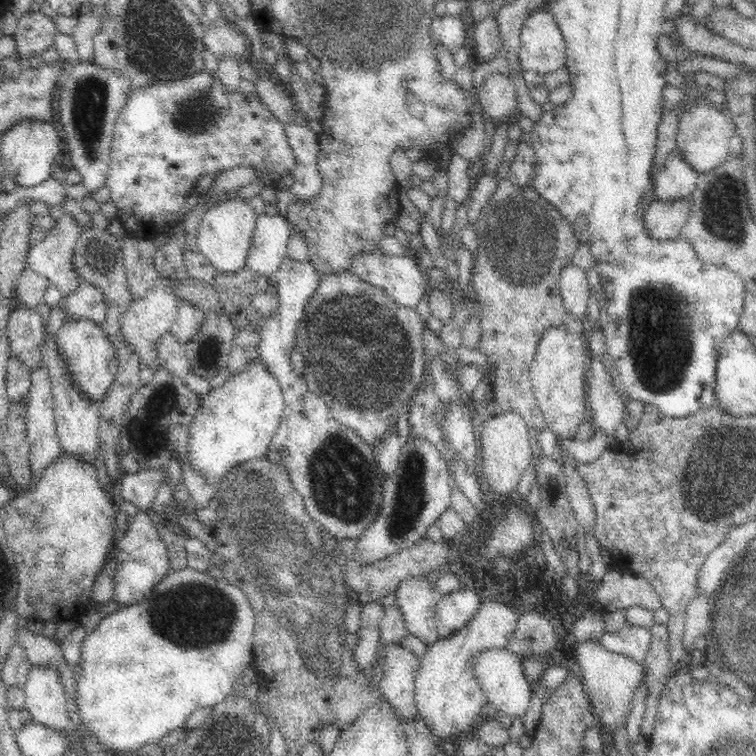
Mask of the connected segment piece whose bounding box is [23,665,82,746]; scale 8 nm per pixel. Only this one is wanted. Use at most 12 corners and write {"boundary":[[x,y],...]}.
{"boundary":[[32,666],[24,684],[34,723],[81,737],[56,666]]}

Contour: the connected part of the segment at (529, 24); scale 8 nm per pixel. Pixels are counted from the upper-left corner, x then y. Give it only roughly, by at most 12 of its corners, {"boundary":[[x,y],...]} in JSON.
{"boundary":[[533,11],[520,34],[520,61],[540,75],[567,64],[561,30]]}

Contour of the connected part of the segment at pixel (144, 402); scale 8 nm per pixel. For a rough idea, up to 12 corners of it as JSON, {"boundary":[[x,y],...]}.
{"boundary":[[167,370],[130,400],[117,442],[123,474],[183,462],[191,514],[216,492],[188,467],[202,402]]}

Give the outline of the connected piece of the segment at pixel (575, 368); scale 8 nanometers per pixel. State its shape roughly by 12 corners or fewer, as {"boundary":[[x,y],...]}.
{"boundary":[[548,328],[530,375],[546,428],[575,440],[591,420],[588,347]]}

